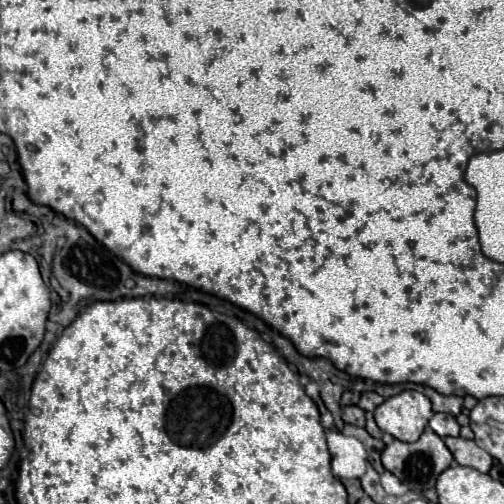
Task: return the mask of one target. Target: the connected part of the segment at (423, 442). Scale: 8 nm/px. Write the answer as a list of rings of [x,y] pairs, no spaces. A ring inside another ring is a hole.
[[[428,427],[422,437],[416,443],[404,443],[394,439],[384,451],[382,451],[382,465],[384,469],[388,469],[390,473],[394,473],[402,483],[406,483],[412,491],[422,493],[426,489],[432,489],[436,485],[438,475],[448,469],[452,465],[452,453],[448,451],[448,447],[444,445],[444,441]]]

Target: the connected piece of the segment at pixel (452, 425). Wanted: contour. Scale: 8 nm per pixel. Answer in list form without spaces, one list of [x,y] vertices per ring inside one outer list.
[[[434,413],[434,417],[430,419],[428,425],[430,425],[440,437],[448,437],[448,435],[456,437],[458,431],[460,431],[460,425],[456,423],[454,415],[450,415],[450,413]]]

